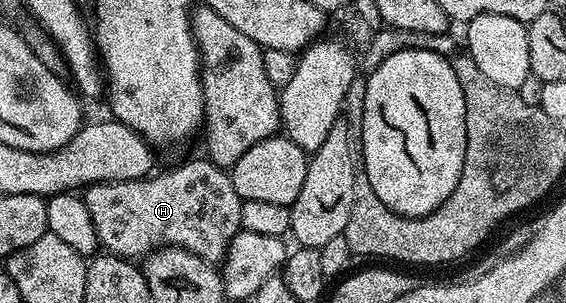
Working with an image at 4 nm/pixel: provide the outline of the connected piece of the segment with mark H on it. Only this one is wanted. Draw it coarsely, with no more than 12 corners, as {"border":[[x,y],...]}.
{"border":[[207,157],[83,188],[105,252],[216,265],[242,230]]}

